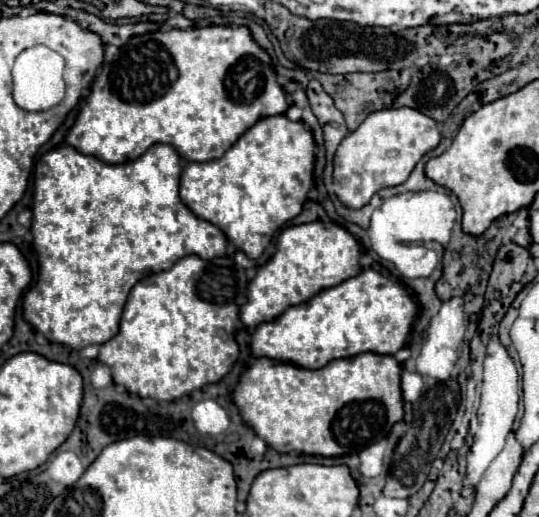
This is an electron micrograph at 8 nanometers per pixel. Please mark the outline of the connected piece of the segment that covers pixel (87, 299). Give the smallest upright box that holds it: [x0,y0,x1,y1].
[23,145,227,349]

